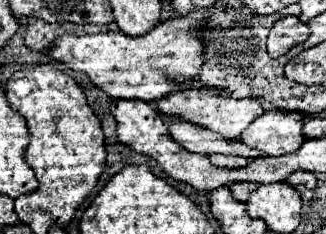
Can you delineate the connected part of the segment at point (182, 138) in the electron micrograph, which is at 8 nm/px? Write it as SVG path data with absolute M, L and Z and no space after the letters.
M166 117L166 121L168 121L168 127L170 127L172 139L192 153L240 155L240 157L246 157L246 159L262 157L262 153L258 153L258 149L250 149L242 141L228 141L228 139L224 139L222 135L218 135L210 129L198 129L198 125L192 125L192 123L176 119L176 117L172 117L172 119Z

